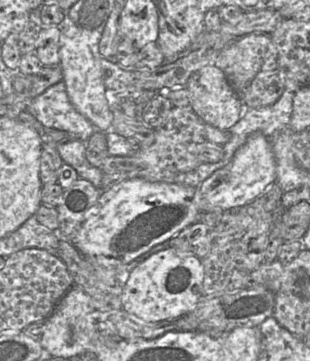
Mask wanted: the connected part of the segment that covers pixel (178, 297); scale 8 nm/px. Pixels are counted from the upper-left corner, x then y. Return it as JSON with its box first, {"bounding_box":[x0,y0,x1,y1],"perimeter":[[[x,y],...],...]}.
{"bounding_box":[122,248,204,322],"perimeter":[[[172,248],[161,250],[123,277],[122,309],[146,322],[184,316],[202,299],[204,269],[194,254],[180,254]]]}

